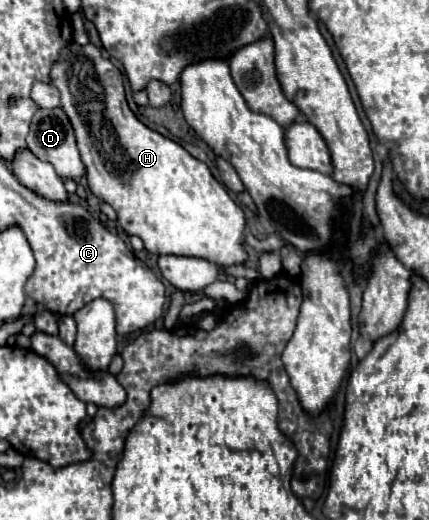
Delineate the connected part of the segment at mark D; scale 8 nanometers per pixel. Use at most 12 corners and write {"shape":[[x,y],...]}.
{"shape":[[38,109],[28,149],[62,179],[86,173],[66,113]]}

